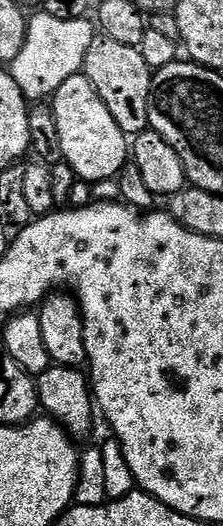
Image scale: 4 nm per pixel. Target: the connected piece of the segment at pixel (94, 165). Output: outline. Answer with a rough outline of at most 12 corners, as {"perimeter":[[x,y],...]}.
{"perimeter":[[84,73],[54,92],[60,157],[116,179],[131,142]]}

